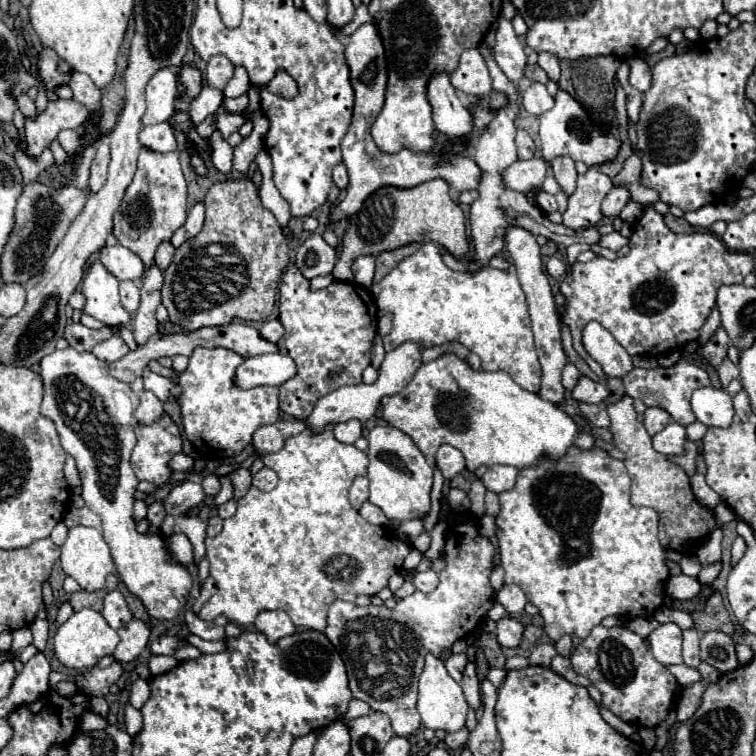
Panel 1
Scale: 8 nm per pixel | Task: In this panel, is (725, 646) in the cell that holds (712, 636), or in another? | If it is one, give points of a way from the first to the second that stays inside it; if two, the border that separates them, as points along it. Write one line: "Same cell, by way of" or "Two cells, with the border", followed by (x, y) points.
Same cell, by way of (719, 639)

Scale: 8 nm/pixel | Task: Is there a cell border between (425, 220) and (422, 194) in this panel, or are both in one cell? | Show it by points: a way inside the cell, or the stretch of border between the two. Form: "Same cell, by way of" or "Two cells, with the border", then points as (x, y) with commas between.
Same cell, by way of (429, 214)

